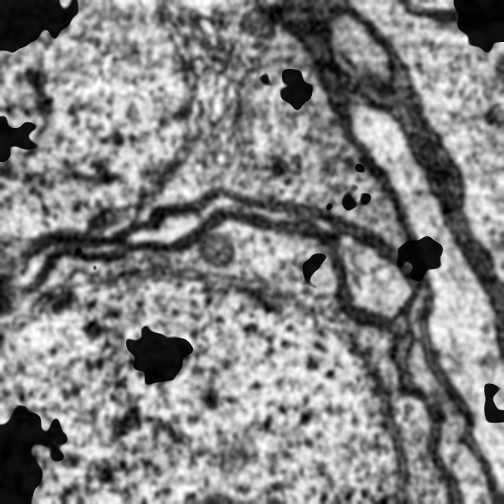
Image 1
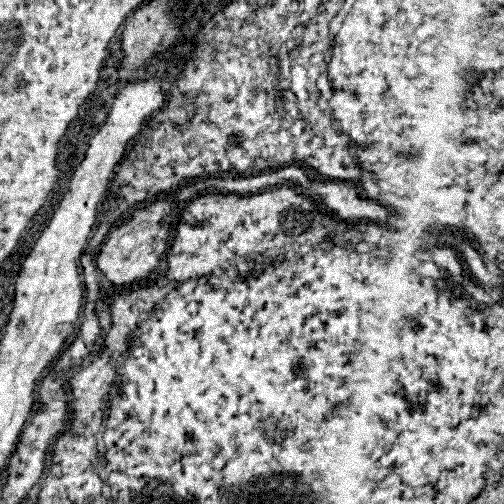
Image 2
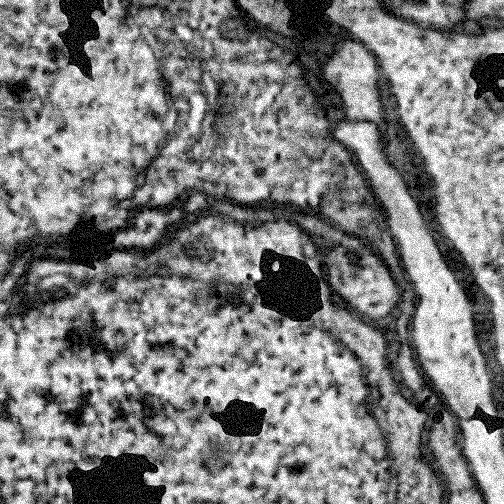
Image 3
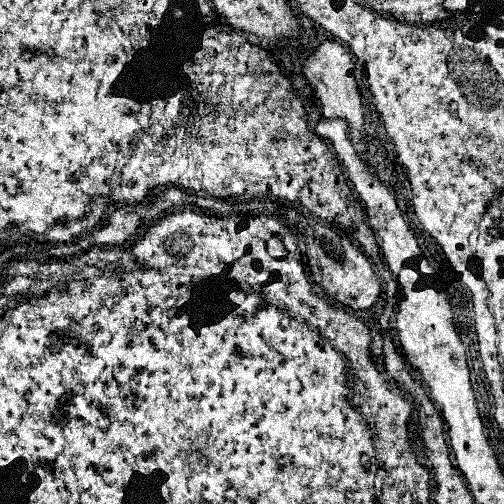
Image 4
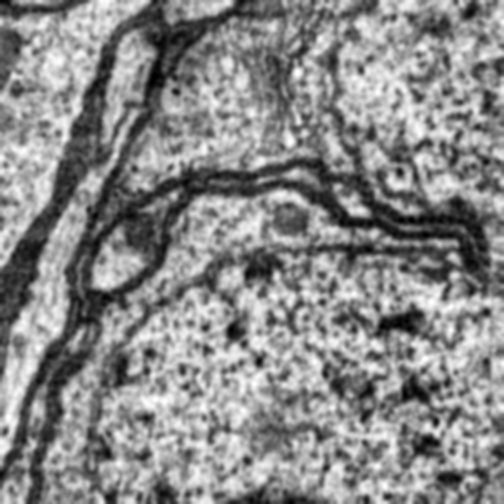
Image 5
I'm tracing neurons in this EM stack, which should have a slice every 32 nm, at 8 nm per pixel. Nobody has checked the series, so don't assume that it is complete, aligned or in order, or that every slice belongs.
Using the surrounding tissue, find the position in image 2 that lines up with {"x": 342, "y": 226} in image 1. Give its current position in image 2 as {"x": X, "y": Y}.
{"x": 171, "y": 197}

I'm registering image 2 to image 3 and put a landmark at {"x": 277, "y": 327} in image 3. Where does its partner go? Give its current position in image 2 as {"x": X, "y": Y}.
{"x": 215, "y": 295}

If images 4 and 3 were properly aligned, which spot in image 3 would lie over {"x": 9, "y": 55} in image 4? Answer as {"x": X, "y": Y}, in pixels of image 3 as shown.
{"x": 35, "y": 53}

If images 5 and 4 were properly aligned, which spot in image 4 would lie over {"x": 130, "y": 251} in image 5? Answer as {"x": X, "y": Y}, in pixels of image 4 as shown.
{"x": 340, "y": 270}

